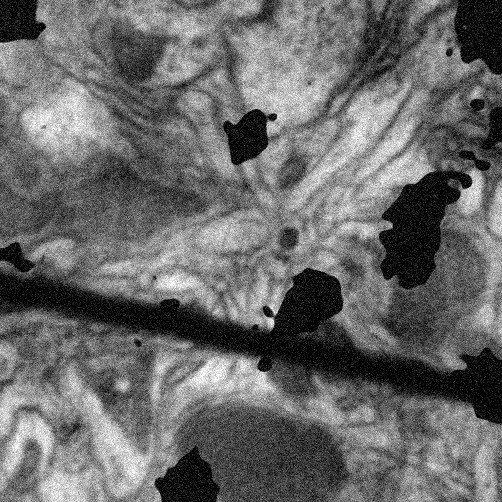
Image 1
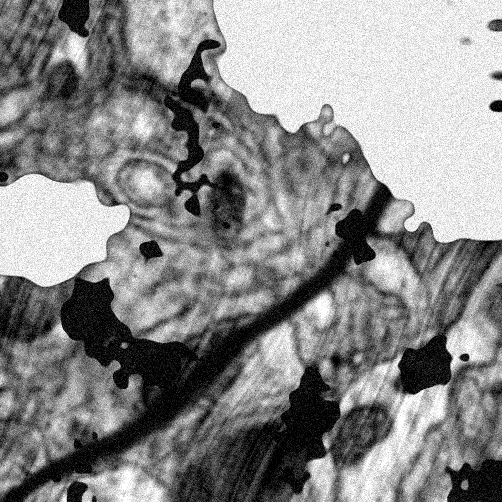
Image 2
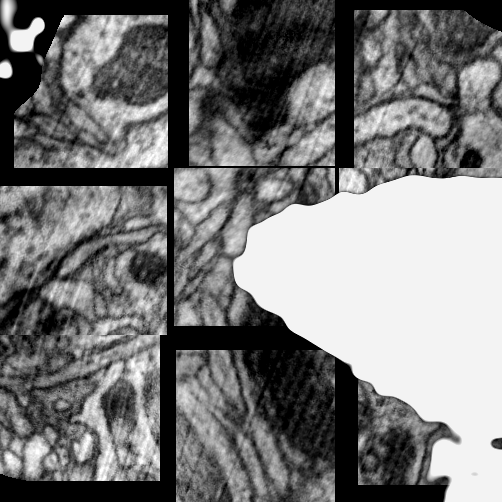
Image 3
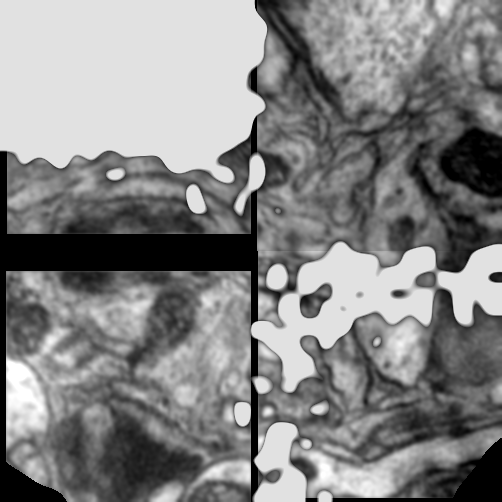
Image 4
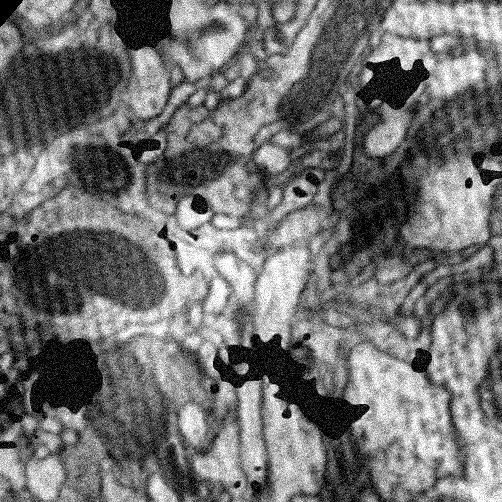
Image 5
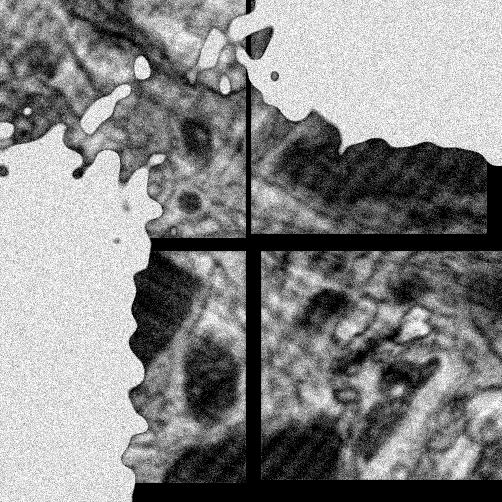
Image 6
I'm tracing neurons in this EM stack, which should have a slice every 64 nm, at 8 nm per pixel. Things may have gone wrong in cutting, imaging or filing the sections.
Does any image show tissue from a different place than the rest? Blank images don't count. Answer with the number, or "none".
none

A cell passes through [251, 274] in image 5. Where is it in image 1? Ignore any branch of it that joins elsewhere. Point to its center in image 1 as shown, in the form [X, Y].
[259, 291]

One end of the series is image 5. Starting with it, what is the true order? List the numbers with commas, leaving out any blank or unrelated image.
5, 1, 6, 3, 2, 4

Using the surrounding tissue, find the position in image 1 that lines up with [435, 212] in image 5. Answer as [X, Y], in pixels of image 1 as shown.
[98, 150]

